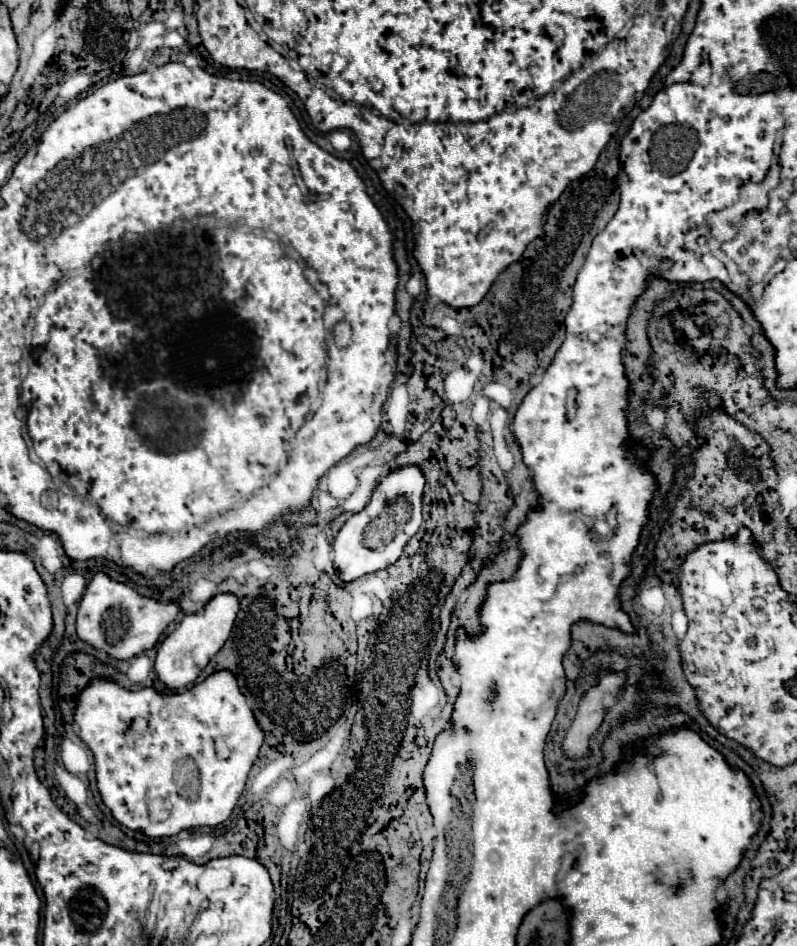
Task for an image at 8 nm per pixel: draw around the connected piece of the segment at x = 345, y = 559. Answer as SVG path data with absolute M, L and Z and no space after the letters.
M417 466L395 470L375 488L365 510L353 514L343 524L333 542L333 568L343 582L353 582L365 574L389 568L399 560L403 546L421 526L423 486L425 478Z

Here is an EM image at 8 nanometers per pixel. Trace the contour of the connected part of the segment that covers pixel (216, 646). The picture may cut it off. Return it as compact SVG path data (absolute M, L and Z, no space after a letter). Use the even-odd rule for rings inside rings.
M217 594L209 600L203 612L185 616L181 624L175 628L175 632L171 632L157 650L157 660L155 660L157 680L163 682L165 688L169 690L193 684L209 664L211 656L215 656L229 638L237 612L239 612L239 600L235 594Z

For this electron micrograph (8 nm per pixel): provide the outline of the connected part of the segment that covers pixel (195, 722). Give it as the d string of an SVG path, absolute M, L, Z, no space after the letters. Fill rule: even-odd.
M221 670L221 672L211 674L205 682L195 684L195 688L189 688L189 690L179 692L179 694L167 694L167 696L157 694L153 688L125 688L125 686L119 686L119 684L107 680L107 678L91 680L89 686L87 686L87 688L79 694L79 698L77 698L75 724L77 724L77 728L79 728L81 740L83 740L83 742L91 748L91 752L95 754L97 788L99 788L99 792L101 792L103 804L111 810L113 818L115 818L119 824L127 826L129 830L143 832L143 834L149 836L149 838L177 836L181 830L199 828L199 826L209 826L209 828L213 828L213 826L223 824L223 822L231 816L231 812L233 812L233 808L235 808L235 804L237 804L237 800L239 800L239 796L241 796L241 792L243 792L243 788L245 788L247 774L249 774L249 770L251 770L251 766L253 766L253 762L255 762L255 758L257 758L257 752L259 752L259 748L261 748L261 744L263 744L263 730L261 730L259 724L255 722L255 716L251 714L251 708L249 708L245 696L241 694L235 676L233 676L231 672L227 672L227 670ZM137 720L145 720L145 722L147 722L147 730L145 730L137 740L129 742L129 740L127 740L127 730L129 730Z

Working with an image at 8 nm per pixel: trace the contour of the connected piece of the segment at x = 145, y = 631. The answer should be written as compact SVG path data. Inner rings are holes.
M99 572L87 584L87 592L81 598L77 612L77 634L83 642L95 650L105 652L115 660L129 660L149 648L153 648L165 628L175 620L179 604L161 604L151 598L143 598L133 588L113 582L107 574Z

